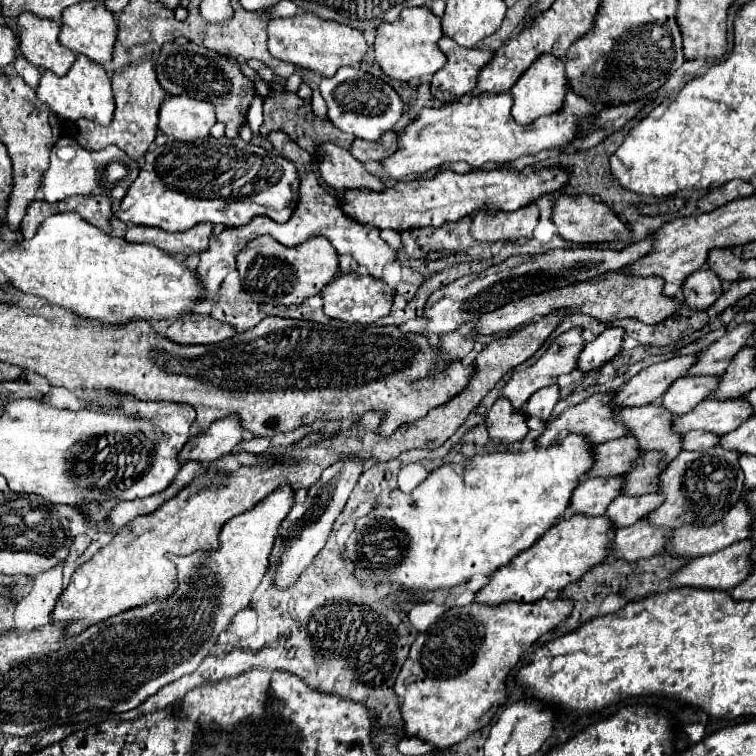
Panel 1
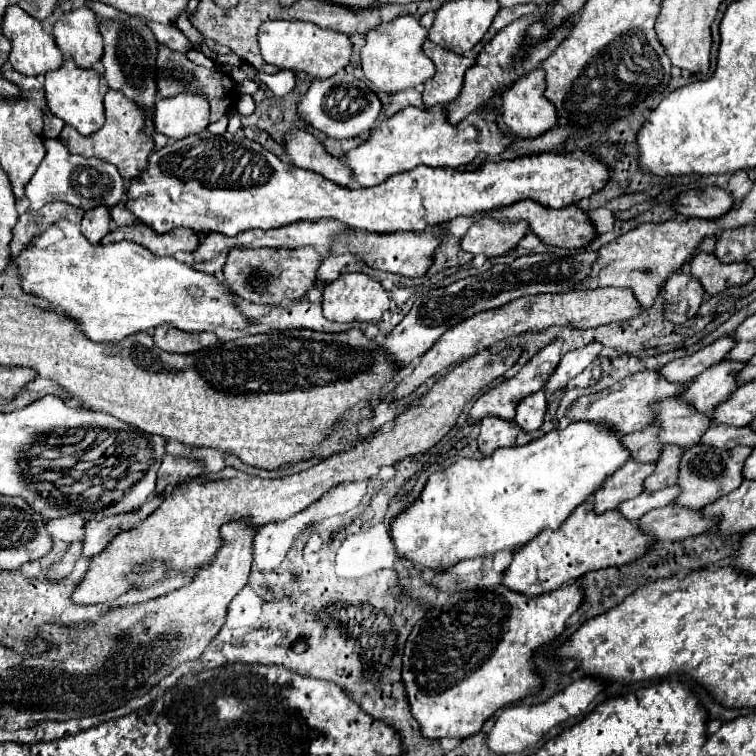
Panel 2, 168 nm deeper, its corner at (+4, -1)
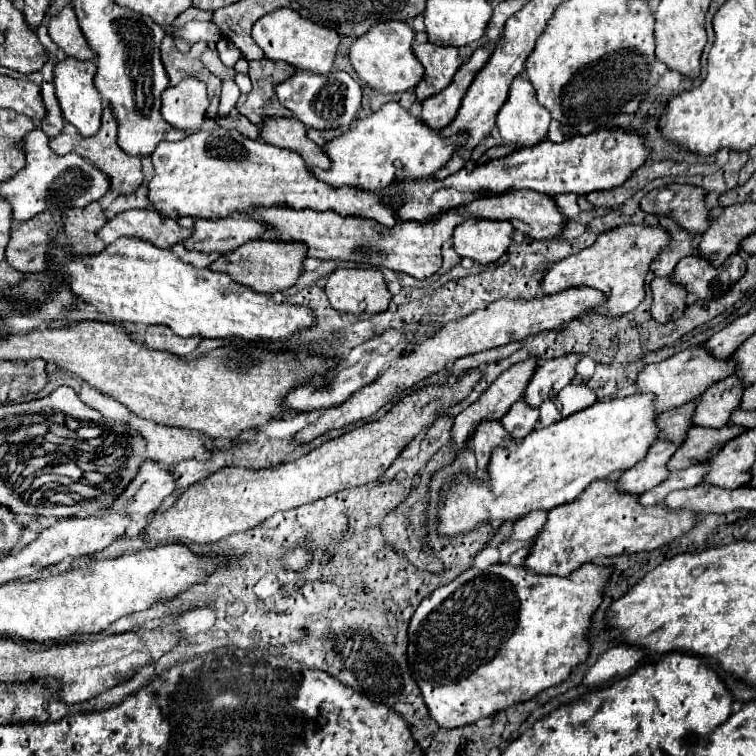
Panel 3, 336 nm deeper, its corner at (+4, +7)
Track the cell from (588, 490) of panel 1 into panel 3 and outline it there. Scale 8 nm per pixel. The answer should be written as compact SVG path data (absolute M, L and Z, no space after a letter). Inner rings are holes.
M657 439L655 445L649 449L647 457L621 475L619 487L629 493L645 493L657 487L661 481L669 477L667 463L675 455L677 449L679 447L673 445L671 441Z

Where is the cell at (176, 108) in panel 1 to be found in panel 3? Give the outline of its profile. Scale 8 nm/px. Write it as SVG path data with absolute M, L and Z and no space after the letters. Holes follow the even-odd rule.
M185 77L179 85L167 87L163 91L161 115L173 127L197 131L205 119L207 105L209 99L203 81L195 77Z

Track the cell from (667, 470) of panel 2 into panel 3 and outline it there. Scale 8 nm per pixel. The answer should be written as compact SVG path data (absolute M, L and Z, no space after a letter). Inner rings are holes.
M693 425L687 433L685 443L679 447L675 457L669 461L669 469L687 469L695 463L705 463L709 457L713 457L719 447L723 447L727 441L741 435L745 429L739 425L725 425L721 429L711 427L699 427Z

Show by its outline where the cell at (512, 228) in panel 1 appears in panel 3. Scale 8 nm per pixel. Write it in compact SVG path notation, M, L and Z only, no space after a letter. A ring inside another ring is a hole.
M469 219L455 227L453 249L459 257L469 257L479 265L489 265L507 251L511 233L513 229L509 221Z

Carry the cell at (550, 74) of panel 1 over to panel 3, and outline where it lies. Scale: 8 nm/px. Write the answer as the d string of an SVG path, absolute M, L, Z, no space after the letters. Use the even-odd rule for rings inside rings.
M517 77L511 85L509 99L497 115L497 131L505 145L533 147L547 137L551 115L535 97L535 89L525 77Z

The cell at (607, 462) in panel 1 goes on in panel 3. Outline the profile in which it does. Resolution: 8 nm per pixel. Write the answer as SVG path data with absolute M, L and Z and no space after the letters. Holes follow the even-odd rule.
M685 403L677 409L665 411L657 417L657 425L661 429L659 439L669 439L675 445L683 443L687 437L687 429L693 425L693 415L695 413L695 403Z

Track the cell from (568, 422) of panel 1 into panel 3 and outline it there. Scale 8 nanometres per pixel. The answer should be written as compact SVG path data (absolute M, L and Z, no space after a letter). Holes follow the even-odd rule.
M695 345L691 349L675 353L673 357L669 357L663 363L647 365L639 373L637 385L639 385L639 391L643 391L643 393L655 393L655 409L657 409L657 413L663 413L663 411L669 411L669 409L683 405L683 403L695 401L701 393L707 391L707 387L733 375L735 369L737 369L737 365L735 365L733 357L717 359L703 345Z

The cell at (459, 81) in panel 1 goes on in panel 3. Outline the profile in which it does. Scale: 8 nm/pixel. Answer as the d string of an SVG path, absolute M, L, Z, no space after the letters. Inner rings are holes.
M425 33L415 35L413 51L415 51L415 57L421 61L421 65L425 69L423 81L415 87L417 101L421 103L427 97L443 91L449 85L449 81L453 79L453 75L457 73L457 69L463 61L461 61L455 47L433 45L433 43L429 43Z

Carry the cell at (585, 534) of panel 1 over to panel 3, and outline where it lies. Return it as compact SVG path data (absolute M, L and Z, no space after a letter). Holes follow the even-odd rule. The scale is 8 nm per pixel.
M597 479L575 501L549 511L549 519L535 537L525 567L541 575L567 577L583 563L601 557L617 557L623 553L641 553L663 547L689 533L697 521L699 513L689 509L669 509L665 505L643 507L637 493L621 491L615 481Z

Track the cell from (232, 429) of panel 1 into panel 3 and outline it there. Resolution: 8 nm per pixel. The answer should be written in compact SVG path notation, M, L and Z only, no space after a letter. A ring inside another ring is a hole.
M145 461L133 481L117 495L109 511L125 515L149 515L153 513L165 497L173 493L173 477L167 469L159 467L155 461Z

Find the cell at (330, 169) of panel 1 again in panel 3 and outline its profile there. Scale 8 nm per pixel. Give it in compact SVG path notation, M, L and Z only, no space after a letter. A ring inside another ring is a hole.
M267 117L259 127L259 135L265 143L299 153L307 165L329 169L329 157L307 137L305 125L295 117Z

